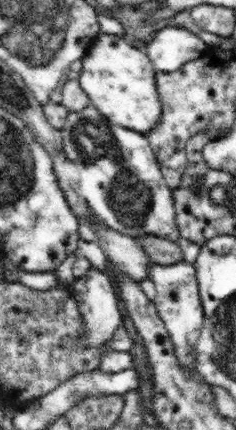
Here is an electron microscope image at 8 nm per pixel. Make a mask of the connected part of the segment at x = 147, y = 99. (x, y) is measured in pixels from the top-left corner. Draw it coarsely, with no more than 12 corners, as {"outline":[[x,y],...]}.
{"outline":[[100,33],[79,84],[107,121],[141,134],[161,121],[144,50]]}

